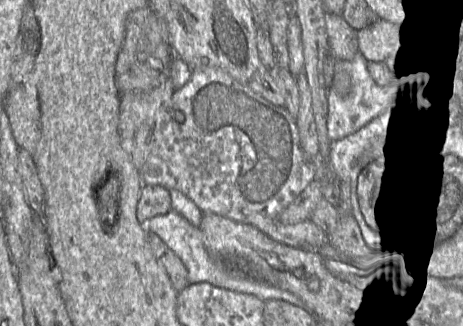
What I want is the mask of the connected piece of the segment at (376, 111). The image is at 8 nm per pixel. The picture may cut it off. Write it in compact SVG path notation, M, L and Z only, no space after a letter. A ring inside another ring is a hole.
M360 50L349 62L353 81L352 93L348 97L342 98L334 91L328 90L327 130L328 137L331 141L340 140L354 134L361 128L386 118L395 109L395 99L392 95L392 91L386 90L378 84L369 72L367 59Z

